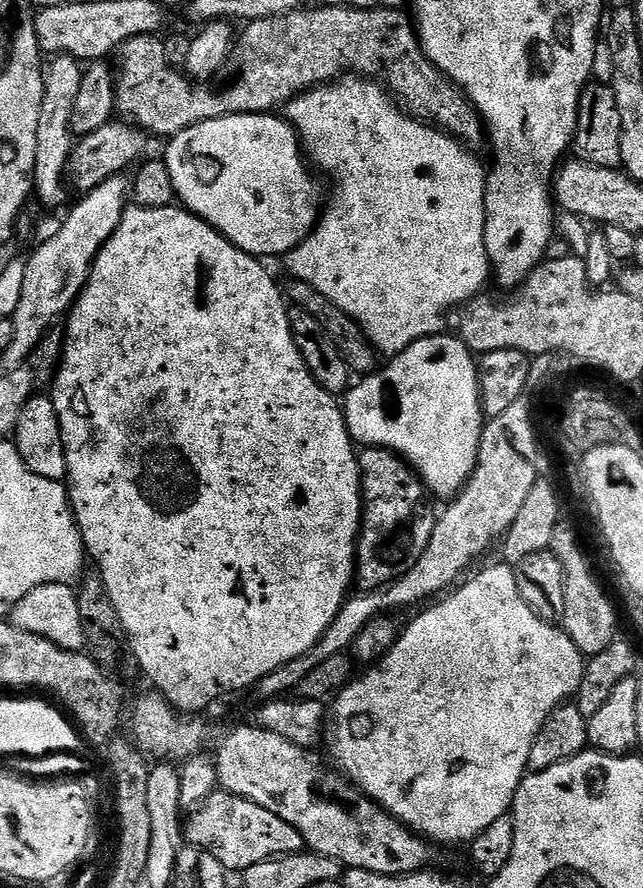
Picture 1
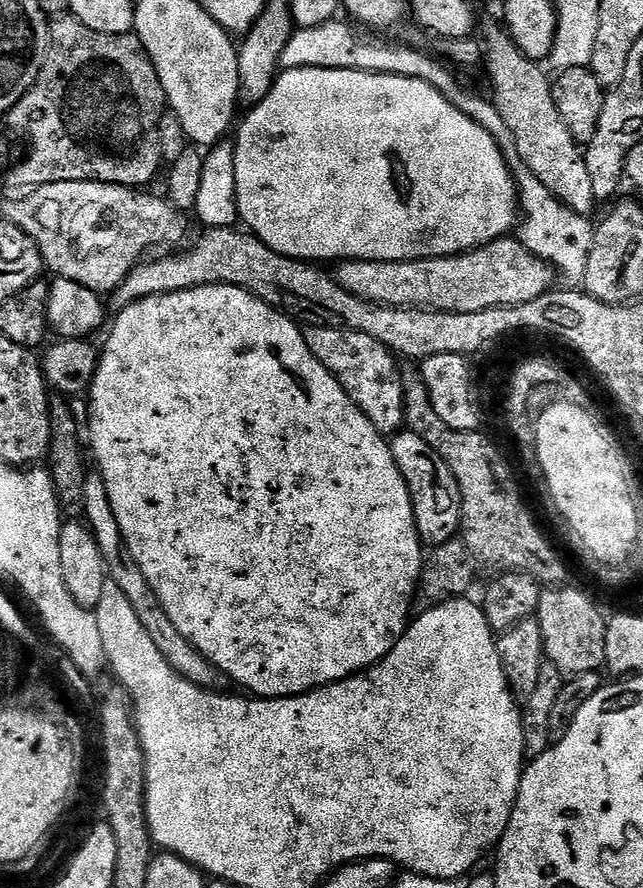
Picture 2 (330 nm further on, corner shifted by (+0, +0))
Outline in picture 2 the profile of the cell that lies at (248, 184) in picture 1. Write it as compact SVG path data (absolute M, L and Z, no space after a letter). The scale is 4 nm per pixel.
M290 69L281 71L276 77L274 86L270 94L261 104L255 105L252 112L244 120L244 125L240 128L240 133L234 136L234 147L236 157L234 158L234 178L236 179L236 210L239 219L244 220L243 227L251 232L253 236L260 239L267 248L272 248L278 254L289 256L291 260L303 260L305 262L324 262L320 260L336 260L335 262L347 262L349 260L373 260L374 262L406 262L407 260L433 260L443 256L457 256L463 252L469 252L475 248L486 246L495 240L505 239L508 232L517 227L518 224L518 201L515 178L508 168L494 140L486 132L474 123L464 113L456 109L454 105L446 101L432 85L424 83L416 78L388 76L386 73L359 72L354 69Z

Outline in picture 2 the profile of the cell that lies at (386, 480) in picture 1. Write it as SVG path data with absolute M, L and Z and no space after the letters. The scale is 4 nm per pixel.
M401 430L391 437L392 457L410 490L410 498L414 506L416 529L420 535L421 545L429 549L437 548L447 540L457 539L460 531L460 491L454 474L450 474L450 466L418 438L418 434Z

